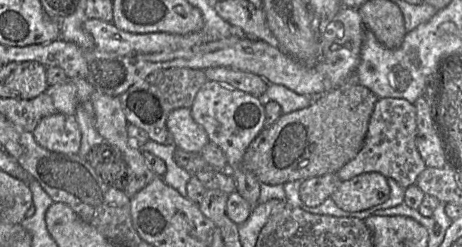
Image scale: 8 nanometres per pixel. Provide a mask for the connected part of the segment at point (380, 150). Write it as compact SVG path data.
M379 98L369 119L367 134L361 150L335 174L341 181L347 181L363 173L377 172L387 179L393 179L404 189L416 185L418 176L427 168L416 146L416 126L414 104L400 98Z

